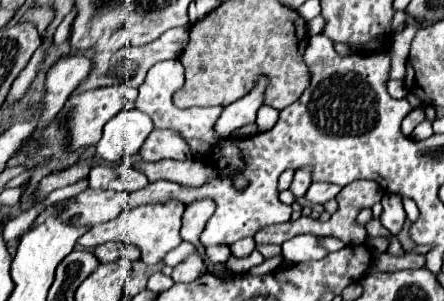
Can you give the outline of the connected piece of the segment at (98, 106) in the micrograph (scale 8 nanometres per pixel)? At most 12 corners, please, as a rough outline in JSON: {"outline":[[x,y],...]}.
{"outline":[[130,84],[72,94],[60,112],[70,148],[96,144],[104,124],[134,106]]}

